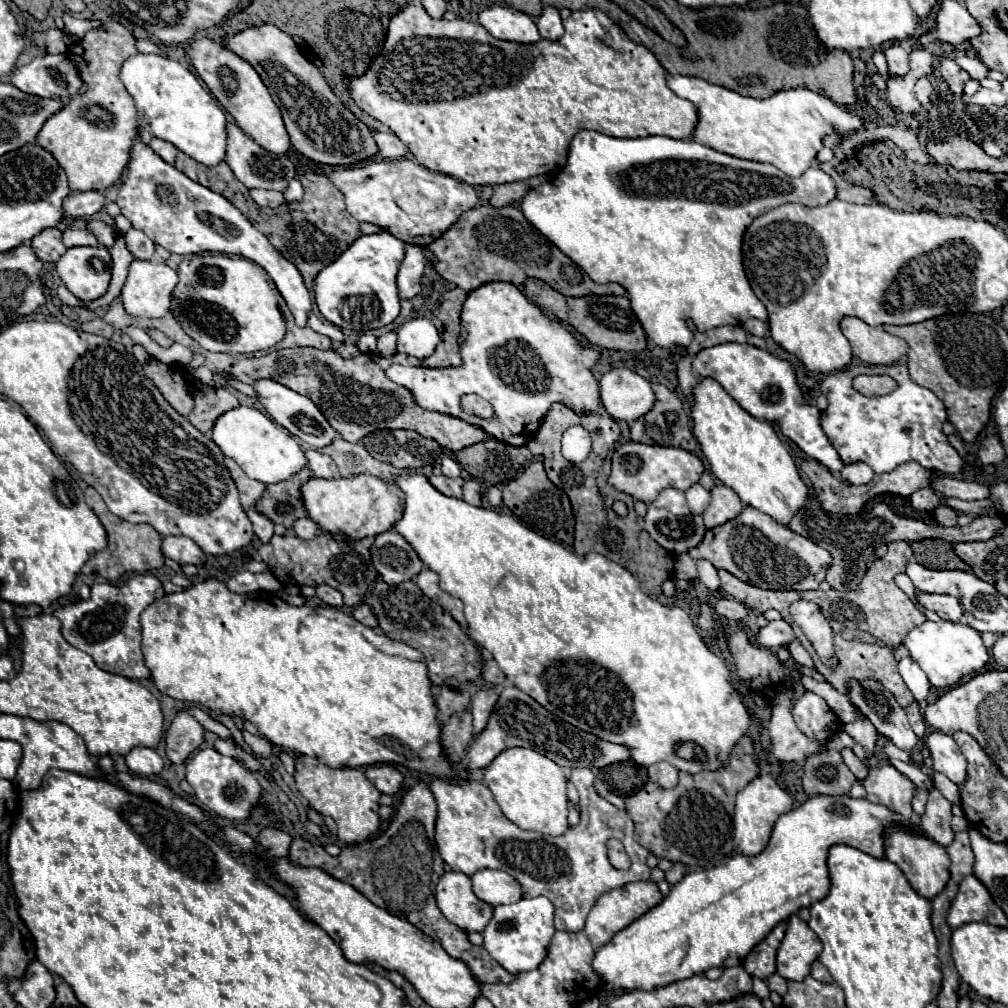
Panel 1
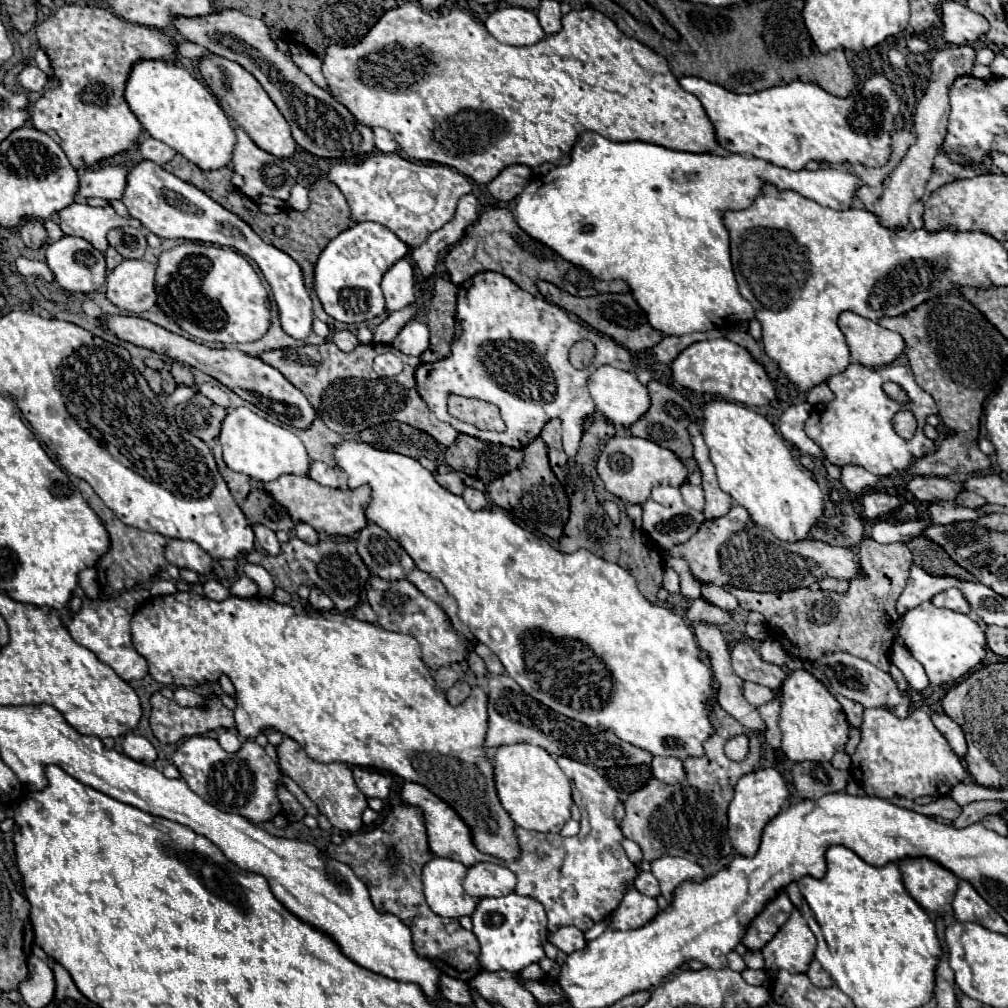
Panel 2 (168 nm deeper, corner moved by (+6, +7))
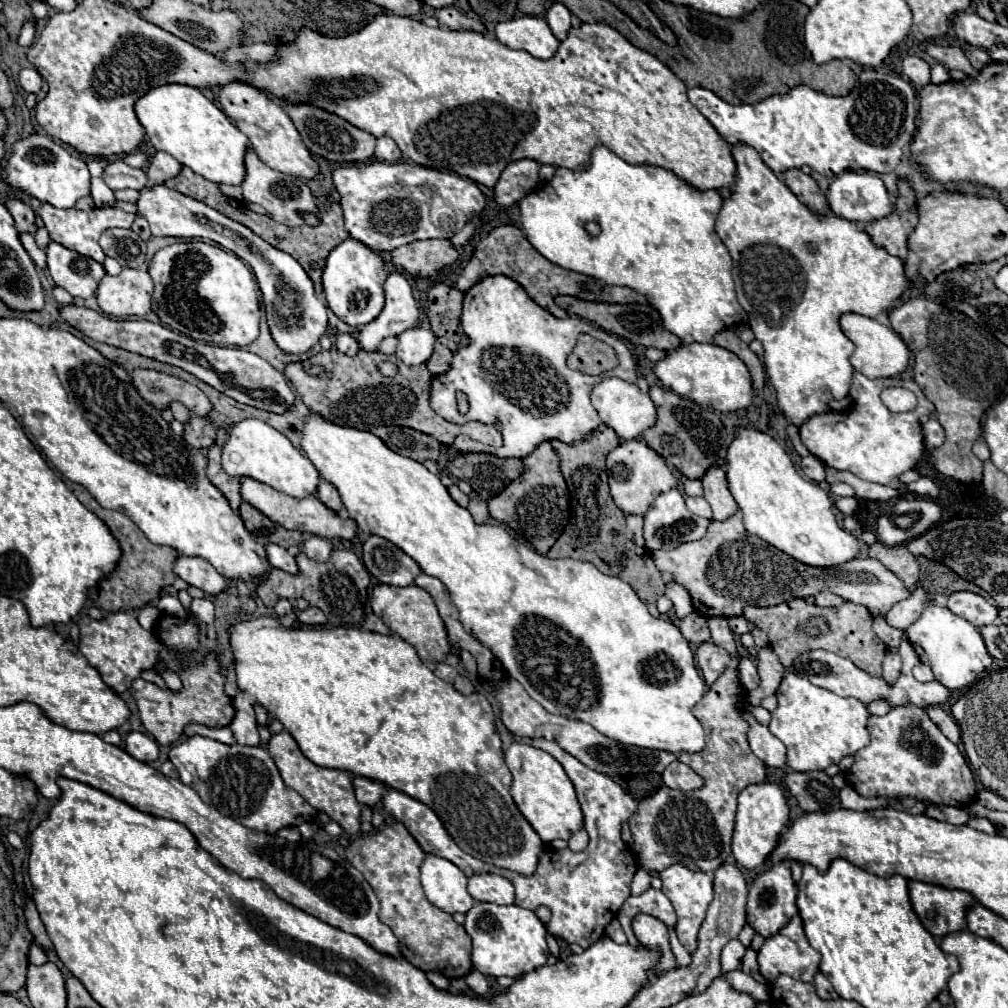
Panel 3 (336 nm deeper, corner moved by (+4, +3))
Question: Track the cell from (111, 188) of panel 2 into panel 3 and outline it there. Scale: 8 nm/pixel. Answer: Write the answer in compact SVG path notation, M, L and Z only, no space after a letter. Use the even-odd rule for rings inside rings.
M114 161L106 171L104 171L104 181L110 189L136 189L140 191L148 177L142 169L134 169L134 167L128 167L126 163L122 161Z

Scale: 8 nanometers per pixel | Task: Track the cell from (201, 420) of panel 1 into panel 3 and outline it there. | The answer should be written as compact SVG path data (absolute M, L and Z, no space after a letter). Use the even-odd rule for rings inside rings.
M192 417L184 427L184 439L196 449L208 449L216 441L216 427L208 417Z

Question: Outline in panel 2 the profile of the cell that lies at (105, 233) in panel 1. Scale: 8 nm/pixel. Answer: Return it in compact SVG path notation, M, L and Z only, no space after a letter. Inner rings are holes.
M72 203L66 209L58 213L60 217L60 227L66 235L82 237L90 241L98 251L106 251L108 241L106 233L114 227L122 225L132 225L132 227L142 227L140 221L132 217L118 217L112 207L90 207L86 203Z

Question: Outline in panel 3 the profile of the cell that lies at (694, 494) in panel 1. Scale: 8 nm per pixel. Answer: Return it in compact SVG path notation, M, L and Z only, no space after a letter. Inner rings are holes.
M686 497L686 505L694 515L704 517L704 519L712 519L712 509L704 497Z

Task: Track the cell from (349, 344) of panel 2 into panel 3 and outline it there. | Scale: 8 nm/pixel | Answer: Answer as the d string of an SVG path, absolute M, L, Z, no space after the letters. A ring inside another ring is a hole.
M338 335L336 349L340 353L344 353L344 355L356 355L360 351L360 347L358 347L358 343L356 343L356 339L352 335Z

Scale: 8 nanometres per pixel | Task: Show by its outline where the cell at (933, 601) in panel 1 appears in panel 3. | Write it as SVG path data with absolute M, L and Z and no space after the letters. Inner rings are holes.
M960 591L960 593L952 593L948 597L948 605L946 605L952 613L964 617L966 621L970 621L976 627L982 625L990 625L998 619L998 607L992 605L990 601L986 601L984 597L976 595L976 593L968 593L968 591Z

